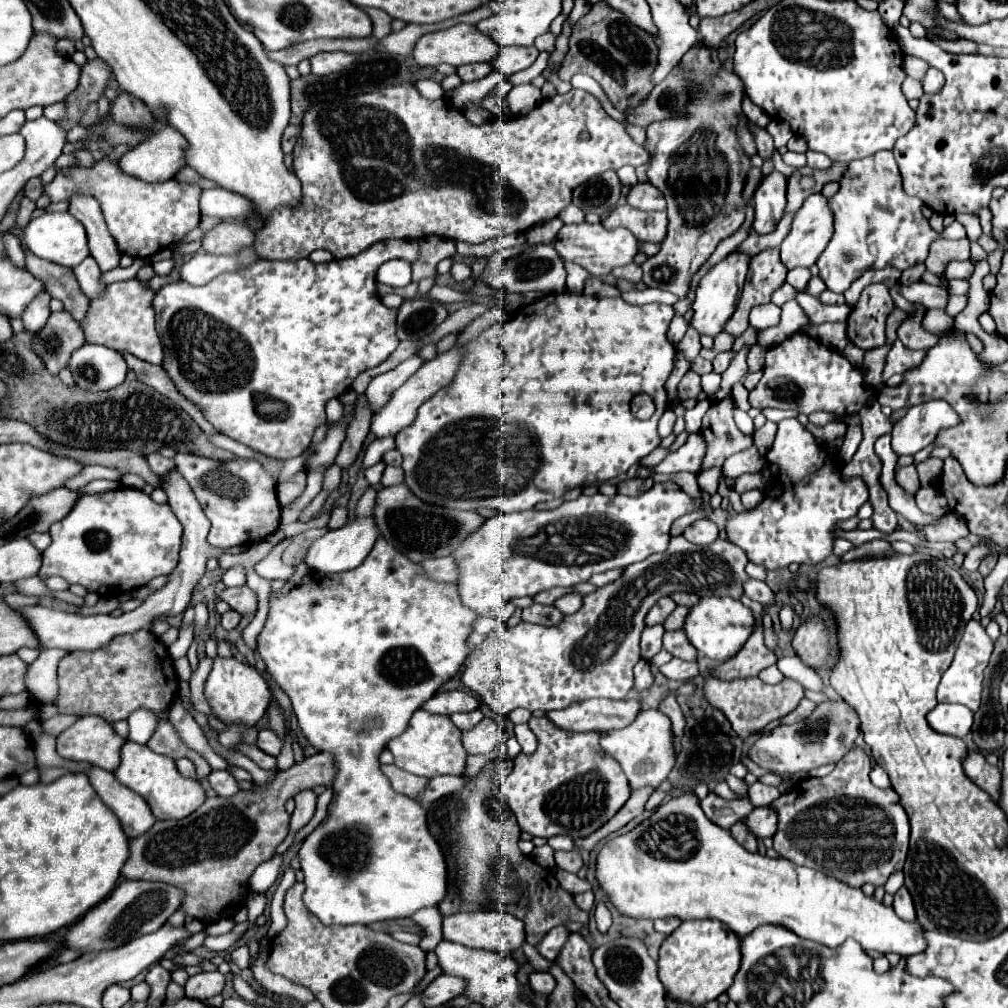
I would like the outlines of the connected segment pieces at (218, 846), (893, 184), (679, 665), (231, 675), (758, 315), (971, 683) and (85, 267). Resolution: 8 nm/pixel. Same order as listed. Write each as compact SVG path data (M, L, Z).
M317 752L315 756L305 758L299 764L293 764L289 770L277 772L277 778L267 786L255 786L251 792L237 792L231 798L213 796L203 802L191 816L183 820L157 820L151 830L147 830L143 836L129 840L131 856L125 862L121 874L127 880L147 880L147 882L165 882L185 892L181 908L187 916L201 920L203 924L213 924L223 918L233 918L235 912L245 904L245 898L249 894L249 878L253 870L265 862L271 860L277 846L285 840L289 834L289 820L291 816L285 812L285 802L293 798L299 790L315 788L315 786L331 786L335 780L335 758L329 752Z
M877 152L863 160L851 162L847 172L841 178L841 190L829 200L829 204L835 216L835 232L827 248L821 252L817 266L819 266L819 278L825 282L827 290L835 294L843 294L845 290L849 290L851 282L857 280L869 268L891 266L897 270L907 270L919 262L925 262L931 242L939 236L921 212L923 200L915 196L907 196L903 192L901 176L899 176L899 168L895 164L893 152Z
M673 658L673 660L667 662L667 664L663 664L663 666L659 668L659 672L661 672L665 678L679 680L679 682L685 682L685 680L691 680L691 678L699 676L697 662L683 662L683 660L677 660L677 658Z
M213 658L213 670L205 682L205 696L223 722L245 722L249 726L255 726L257 720L263 716L271 702L271 690L263 676L249 664L239 662L237 658Z
M773 302L769 304L759 304L751 310L751 326L757 330L765 330L769 326L775 326L781 320L781 308L775 306Z
M969 620L969 624L965 626L965 634L961 638L961 644L955 652L955 660L953 664L945 670L939 690L937 690L937 700L939 702L957 702L967 706L969 710L977 712L979 710L979 702L981 702L981 682L983 682L983 670L989 664L989 656L993 650L993 640L987 636L985 628L981 626L979 620Z
M89 256L87 260L83 260L79 266L73 268L75 276L77 276L77 282L81 286L81 292L89 298L89 300L95 300L99 296L103 296L107 284L101 280L101 270L97 266L97 262Z

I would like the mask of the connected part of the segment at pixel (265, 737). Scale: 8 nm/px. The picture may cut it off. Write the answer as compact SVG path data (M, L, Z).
M259 730L255 744L257 744L257 748L261 748L263 752L267 752L271 756L279 756L281 746L283 746L283 742L279 740L279 736L273 730Z

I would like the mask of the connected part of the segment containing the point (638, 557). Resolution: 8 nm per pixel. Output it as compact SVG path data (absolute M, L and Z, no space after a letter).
M655 482L649 490L639 496L579 496L577 500L563 502L555 510L525 510L519 514L497 514L485 520L483 528L455 552L455 560L459 564L461 576L457 580L461 602L467 608L473 608L479 616L493 616L497 610L505 608L511 598L517 596L533 596L541 590L549 590L555 586L573 586L579 582L587 582L597 572L607 572L613 568L625 568L627 564L635 564L645 560L655 552L663 552L671 540L671 524L691 512L703 510L705 500L689 496L675 482Z

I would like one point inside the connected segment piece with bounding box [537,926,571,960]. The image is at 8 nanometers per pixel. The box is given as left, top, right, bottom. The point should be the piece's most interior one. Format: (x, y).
(551, 945)

